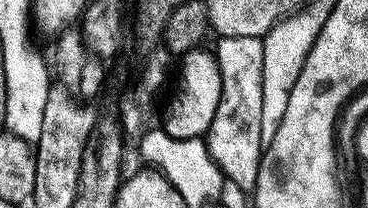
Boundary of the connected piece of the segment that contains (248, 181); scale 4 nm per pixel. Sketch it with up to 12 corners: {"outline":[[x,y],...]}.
{"outline":[[219,38],[221,100],[205,141],[220,175],[254,191],[263,38]]}

